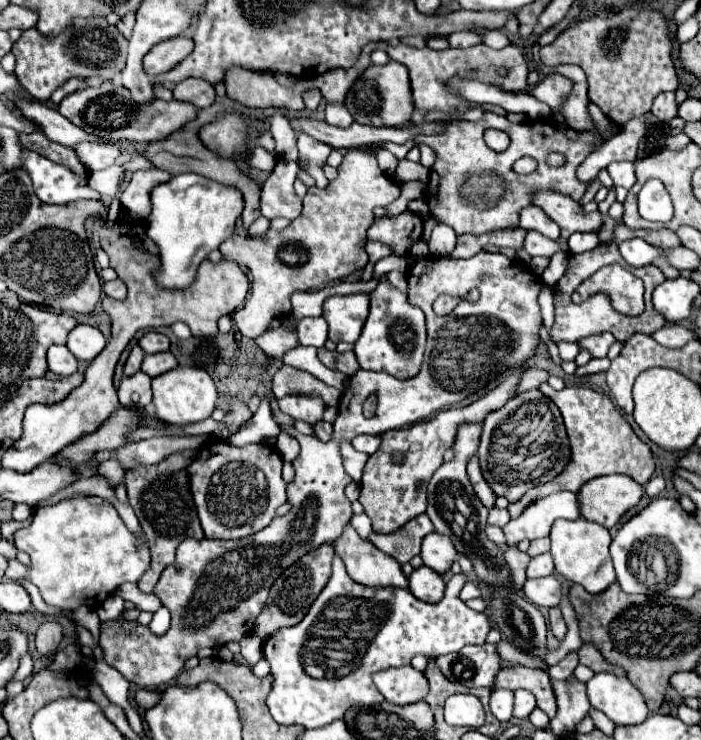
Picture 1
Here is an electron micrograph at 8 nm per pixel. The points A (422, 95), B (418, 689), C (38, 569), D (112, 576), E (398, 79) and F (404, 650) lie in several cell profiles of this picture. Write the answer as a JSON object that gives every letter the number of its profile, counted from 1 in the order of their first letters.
{"A":1,"B":2,"C":3,"D":3,"E":4,"F":5}

